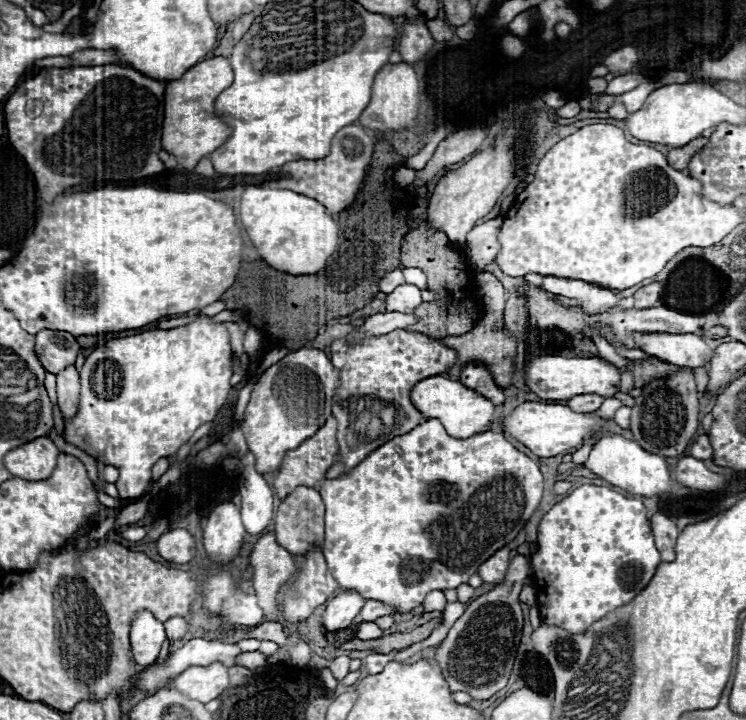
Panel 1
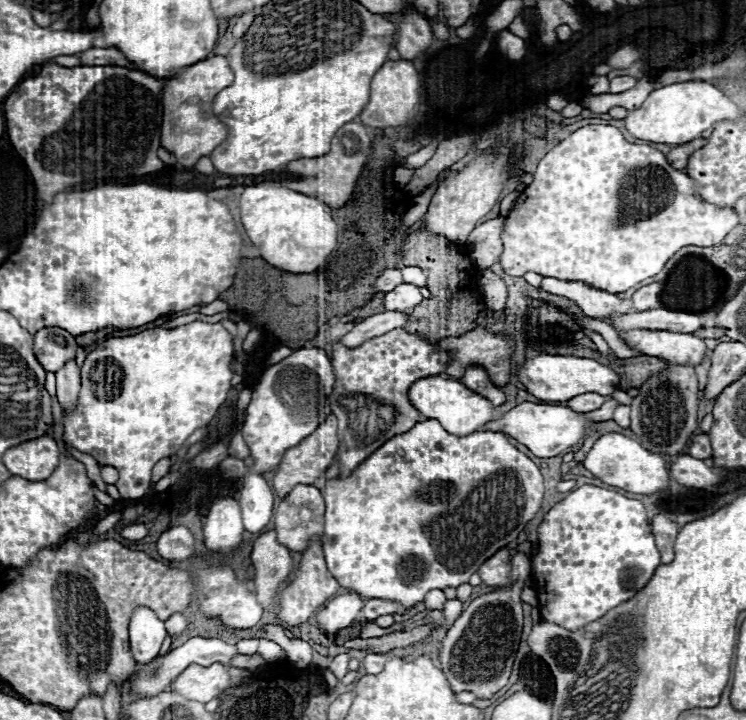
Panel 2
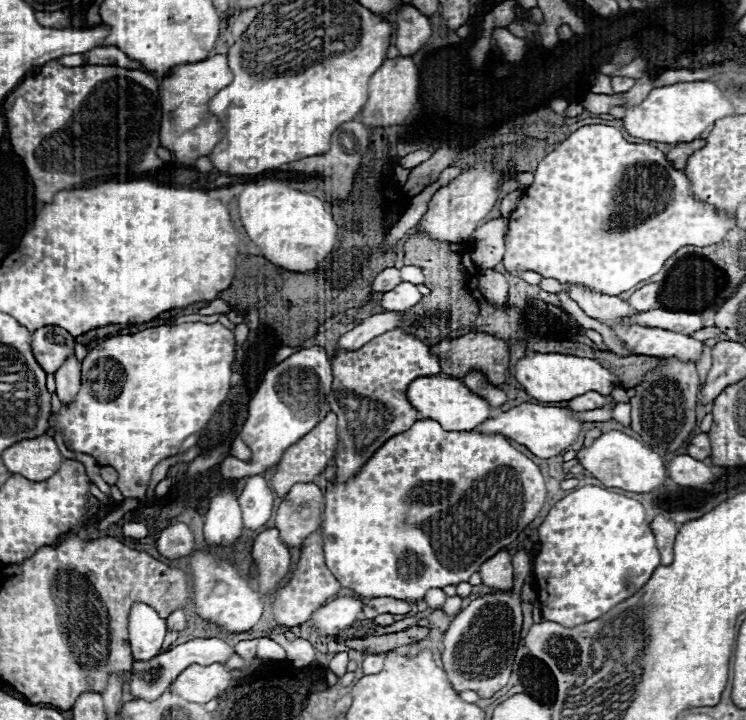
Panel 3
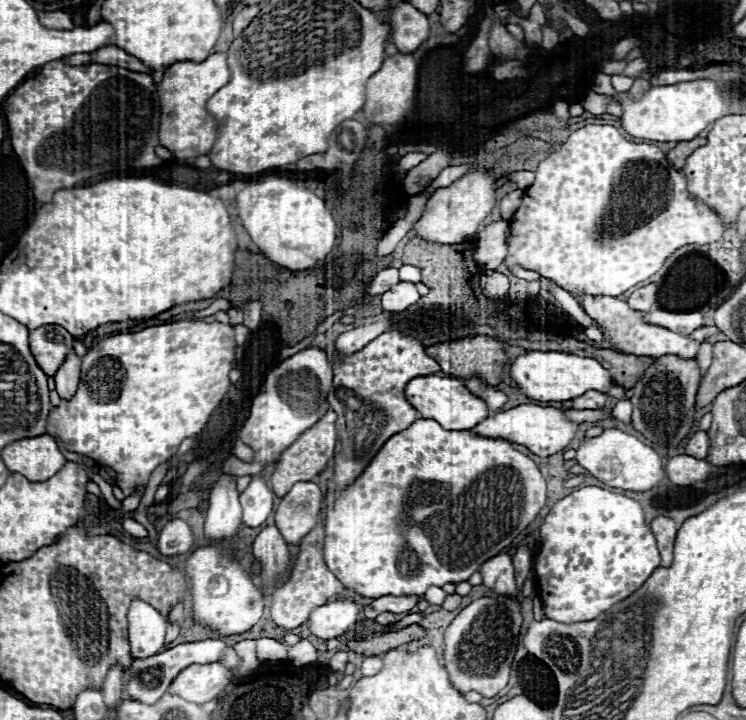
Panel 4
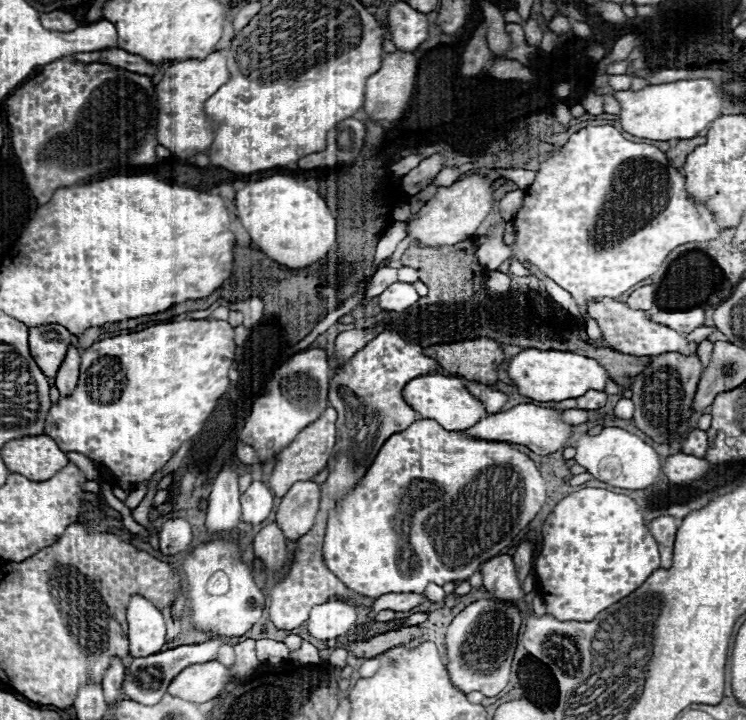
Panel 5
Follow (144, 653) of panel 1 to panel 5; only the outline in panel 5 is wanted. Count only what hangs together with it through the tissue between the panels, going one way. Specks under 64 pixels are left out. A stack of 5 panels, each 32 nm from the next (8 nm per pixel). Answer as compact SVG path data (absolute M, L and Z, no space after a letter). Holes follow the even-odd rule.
M132 596L128 606L128 638L130 654L134 658L146 658L166 644L166 624L158 608L154 608L142 596Z

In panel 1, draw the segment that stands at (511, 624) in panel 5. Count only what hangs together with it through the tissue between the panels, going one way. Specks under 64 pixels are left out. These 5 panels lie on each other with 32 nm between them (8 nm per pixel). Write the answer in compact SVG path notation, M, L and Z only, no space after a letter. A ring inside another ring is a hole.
M524 556L512 558L504 582L496 584L490 592L472 600L466 612L454 622L448 636L436 648L436 662L452 692L468 692L474 700L488 700L502 690L510 678L516 650L522 636L522 608L518 594L530 574Z

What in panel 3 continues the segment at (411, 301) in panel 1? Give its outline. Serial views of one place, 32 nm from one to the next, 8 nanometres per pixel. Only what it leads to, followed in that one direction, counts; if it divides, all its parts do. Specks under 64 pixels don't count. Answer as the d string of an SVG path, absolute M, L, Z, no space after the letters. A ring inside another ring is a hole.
M402 282L394 290L384 292L382 306L388 312L406 312L420 300L422 300L422 294L418 292L418 286L414 286L410 282Z

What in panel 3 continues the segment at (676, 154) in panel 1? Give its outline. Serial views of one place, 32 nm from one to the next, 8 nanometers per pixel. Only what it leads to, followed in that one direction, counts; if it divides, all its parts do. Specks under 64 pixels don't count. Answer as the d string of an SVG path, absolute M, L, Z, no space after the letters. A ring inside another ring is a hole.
M696 138L696 140L692 140L692 142L678 144L676 148L672 148L672 150L666 154L666 158L672 162L672 166L674 166L676 170L682 170L682 168L686 166L688 156L690 156L692 152L696 152L698 148L702 148L704 144L706 144L706 140L704 140L704 138Z

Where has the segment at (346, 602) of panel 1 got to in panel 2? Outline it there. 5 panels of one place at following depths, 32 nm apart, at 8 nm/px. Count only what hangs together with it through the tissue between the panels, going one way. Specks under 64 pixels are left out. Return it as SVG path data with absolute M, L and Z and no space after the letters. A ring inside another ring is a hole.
M356 592L336 596L318 614L320 628L326 634L336 634L338 630L348 628L354 622L354 618L358 616L358 612L362 610L362 604L364 604L364 600Z

